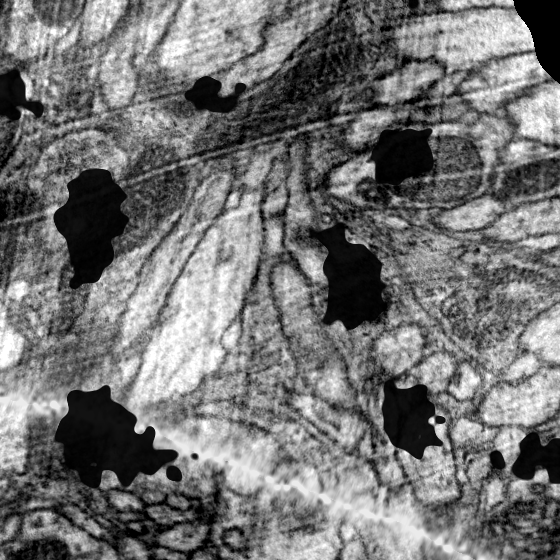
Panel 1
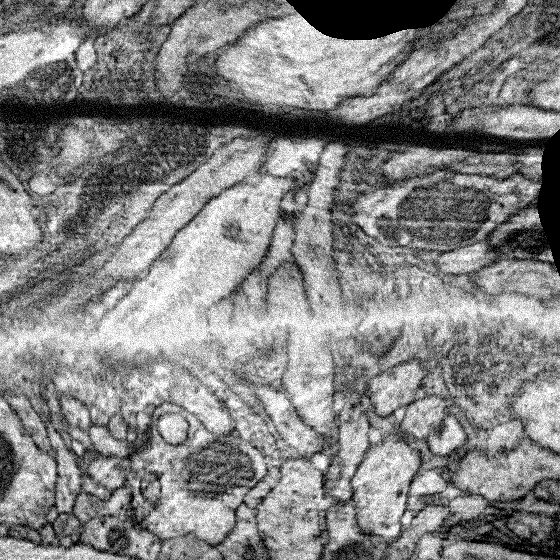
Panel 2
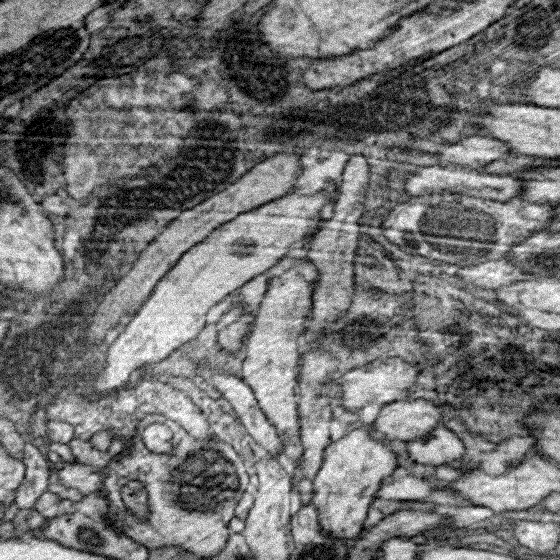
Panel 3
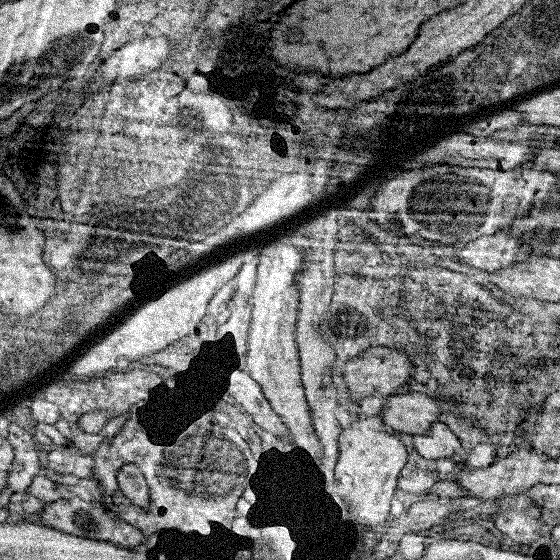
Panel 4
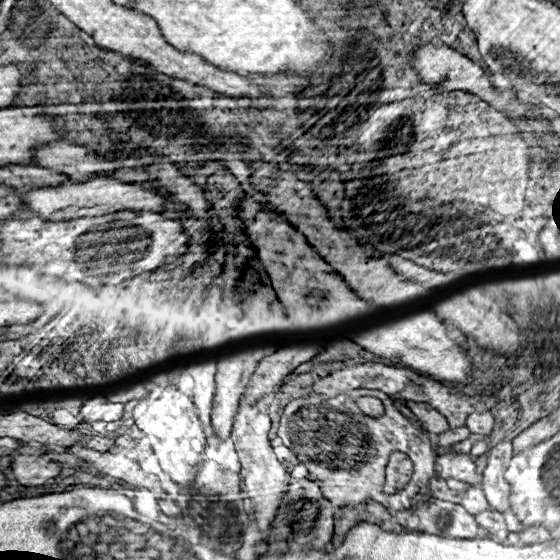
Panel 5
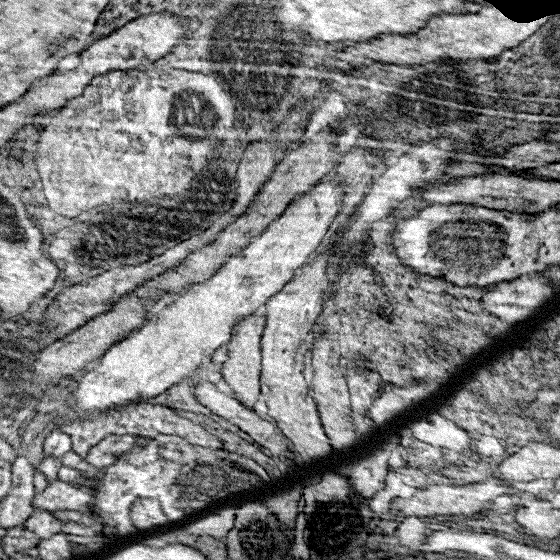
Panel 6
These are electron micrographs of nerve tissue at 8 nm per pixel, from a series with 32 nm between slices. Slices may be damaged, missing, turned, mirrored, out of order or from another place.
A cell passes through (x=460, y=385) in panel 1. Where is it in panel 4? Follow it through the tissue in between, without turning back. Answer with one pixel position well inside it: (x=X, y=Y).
(x=442, y=442)

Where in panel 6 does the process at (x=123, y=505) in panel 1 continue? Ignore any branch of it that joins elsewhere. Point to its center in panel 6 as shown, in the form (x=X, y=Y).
(x=56, y=443)

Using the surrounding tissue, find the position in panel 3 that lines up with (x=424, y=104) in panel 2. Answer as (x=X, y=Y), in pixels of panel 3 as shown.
(x=419, y=74)

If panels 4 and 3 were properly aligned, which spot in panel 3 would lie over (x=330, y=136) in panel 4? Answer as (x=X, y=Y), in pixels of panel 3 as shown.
(x=321, y=112)

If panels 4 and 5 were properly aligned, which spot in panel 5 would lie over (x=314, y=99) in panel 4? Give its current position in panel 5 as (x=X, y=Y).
(x=282, y=102)

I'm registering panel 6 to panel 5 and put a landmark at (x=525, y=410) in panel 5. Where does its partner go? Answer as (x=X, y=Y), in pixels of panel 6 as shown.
(x=17, y=422)

